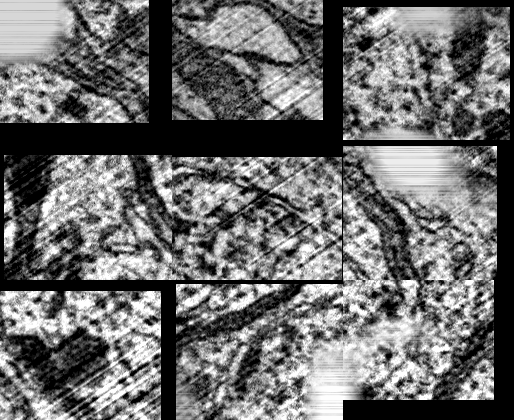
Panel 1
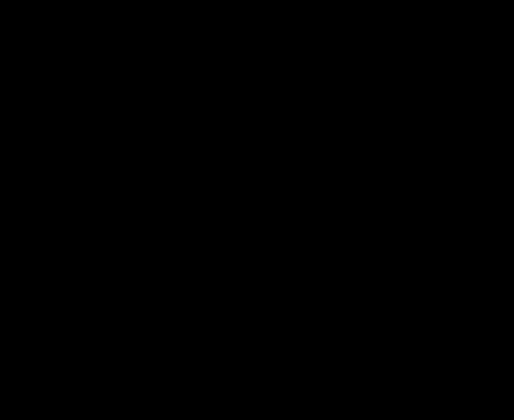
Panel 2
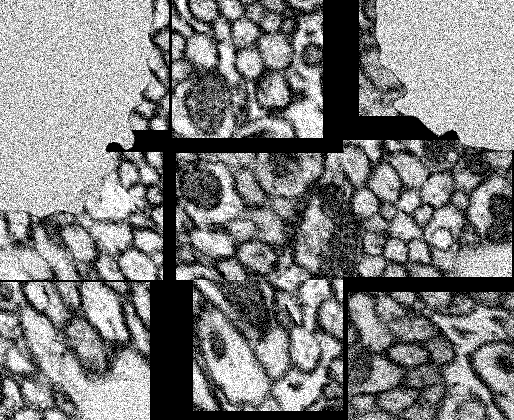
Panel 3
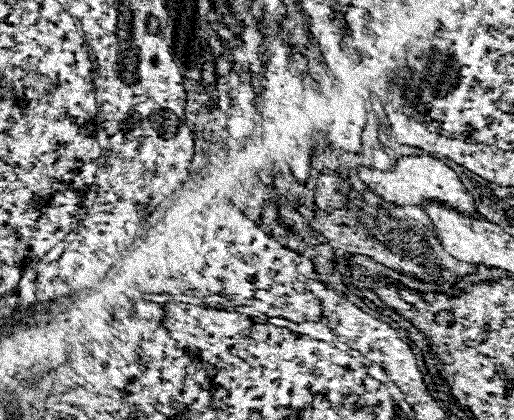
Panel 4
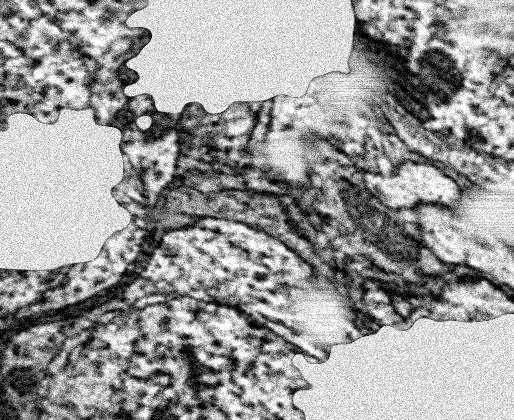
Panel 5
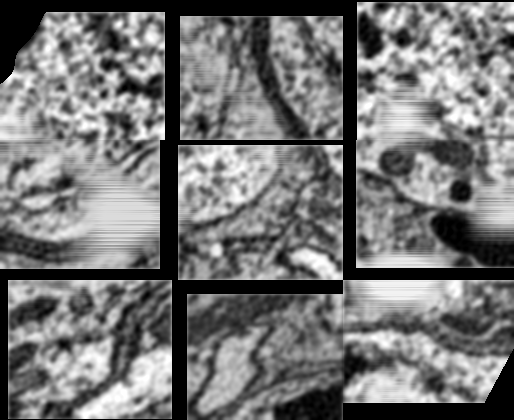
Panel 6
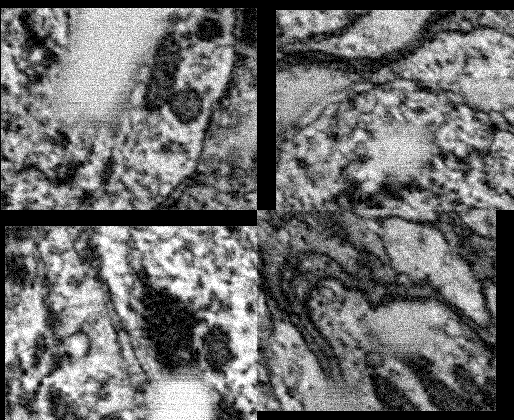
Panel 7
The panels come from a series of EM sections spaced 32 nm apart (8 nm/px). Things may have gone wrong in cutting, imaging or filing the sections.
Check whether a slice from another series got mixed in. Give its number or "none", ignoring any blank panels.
3

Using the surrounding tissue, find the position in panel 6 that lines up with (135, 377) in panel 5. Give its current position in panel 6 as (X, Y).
(155, 34)

